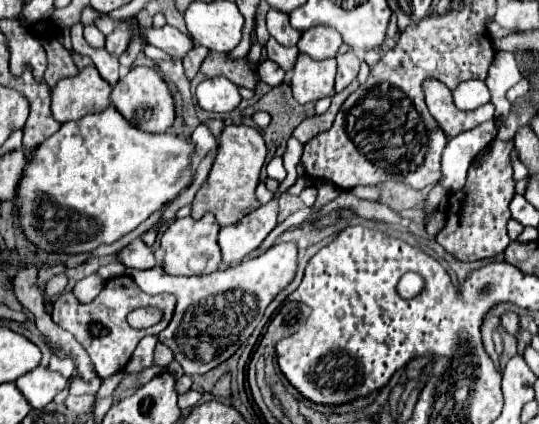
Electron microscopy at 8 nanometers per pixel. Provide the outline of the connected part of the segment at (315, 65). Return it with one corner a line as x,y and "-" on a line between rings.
306,54
298,56
298,62
292,70
292,94
300,104
318,102
332,94
336,76
336,60
312,60

